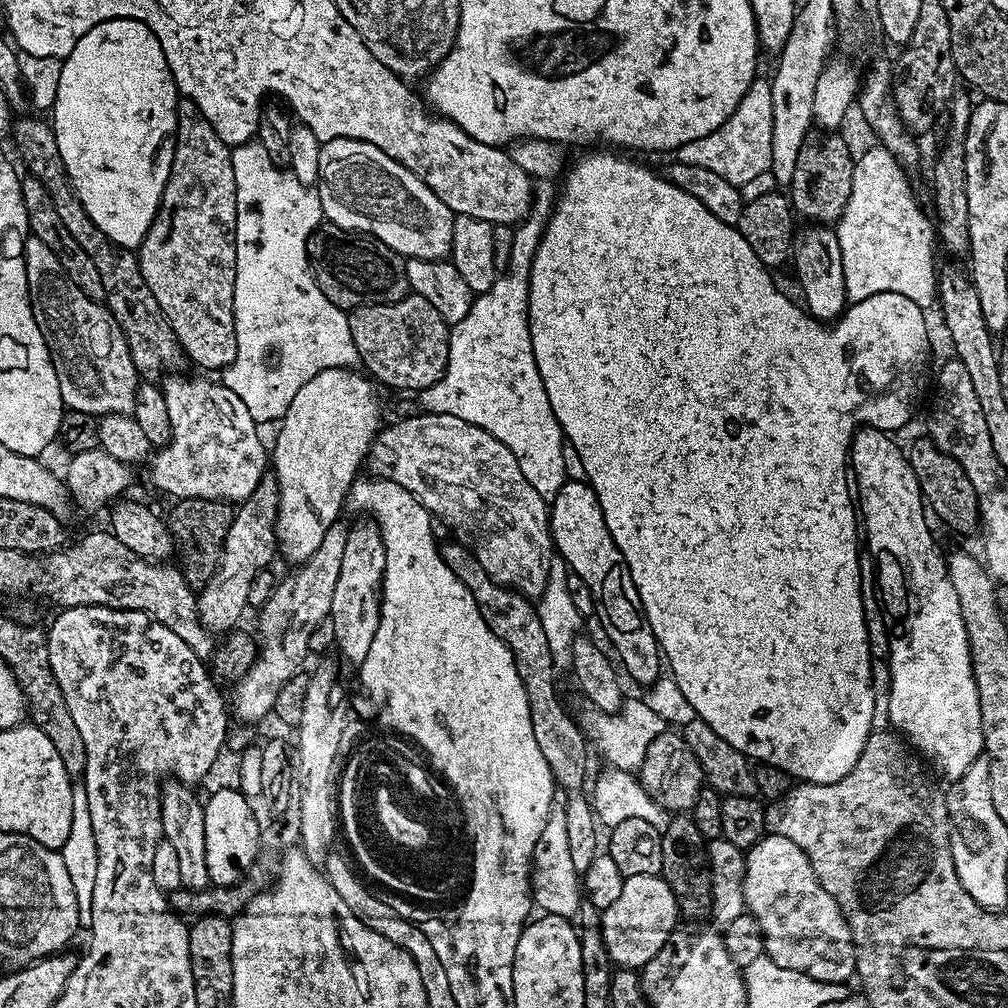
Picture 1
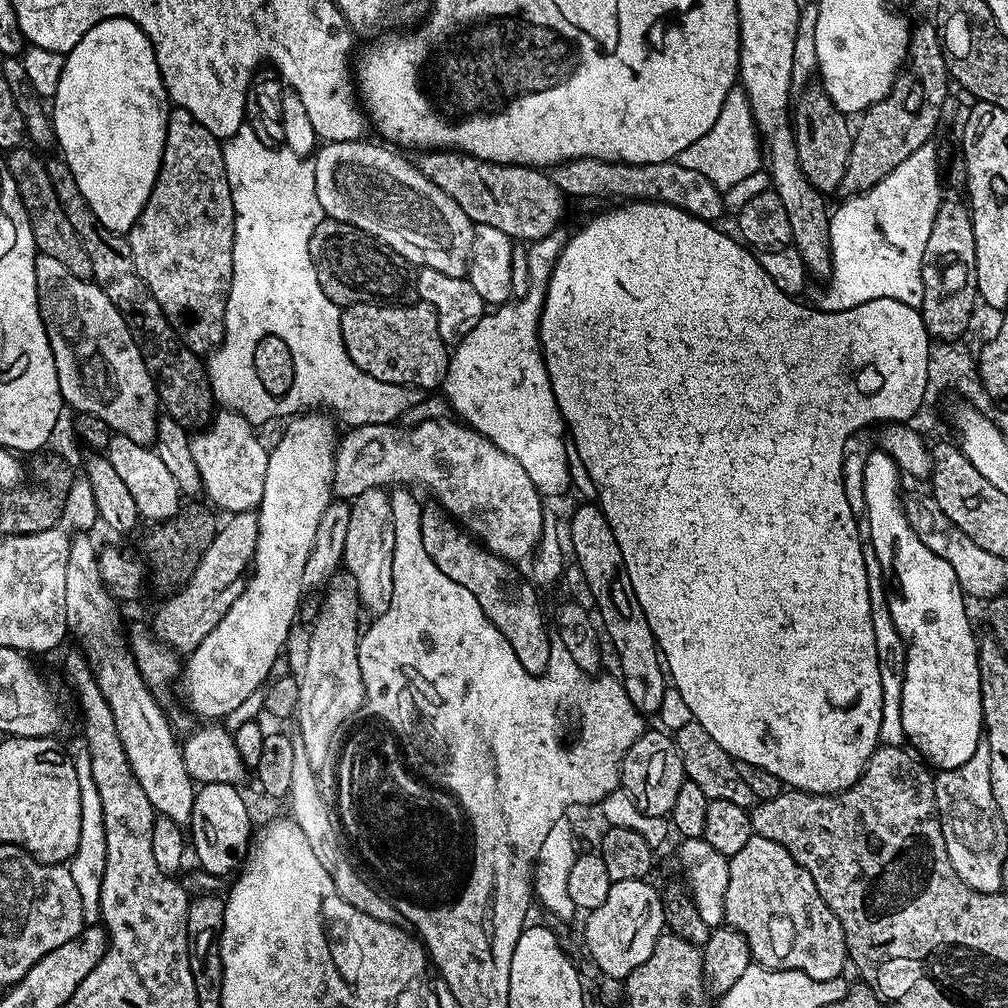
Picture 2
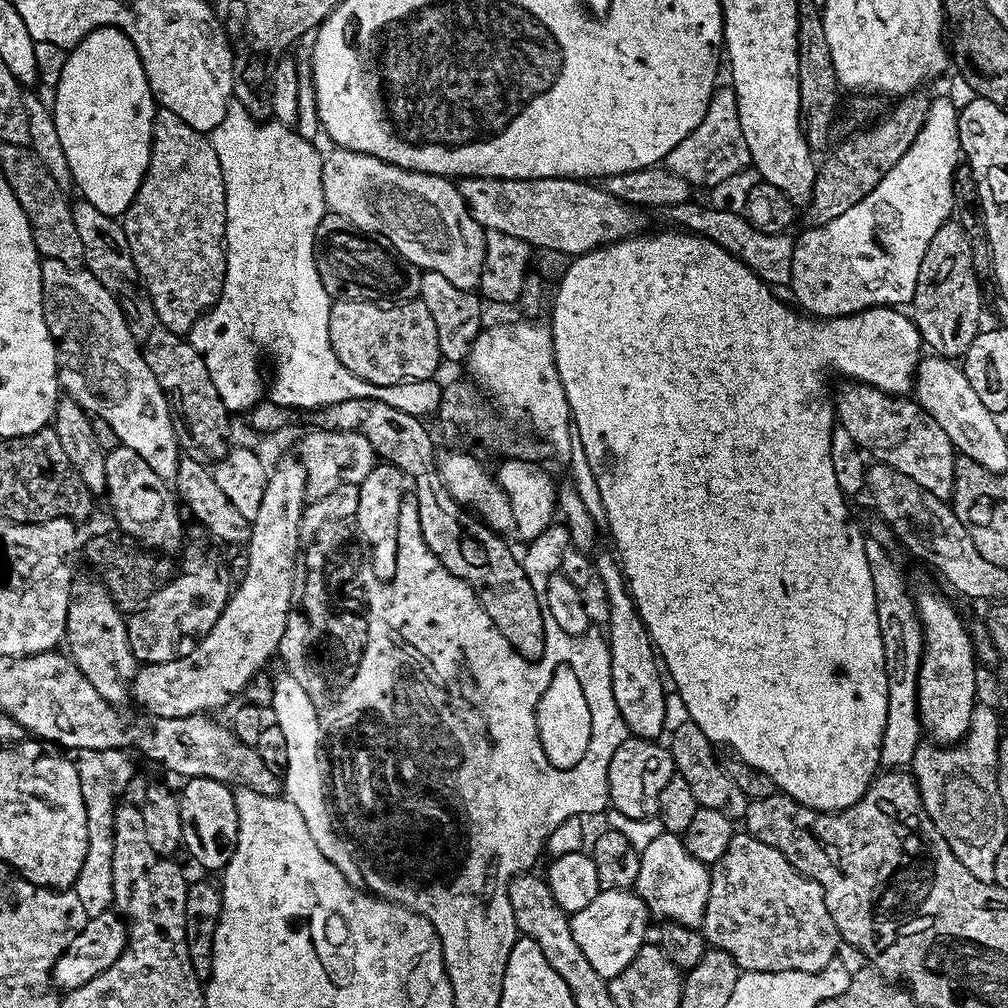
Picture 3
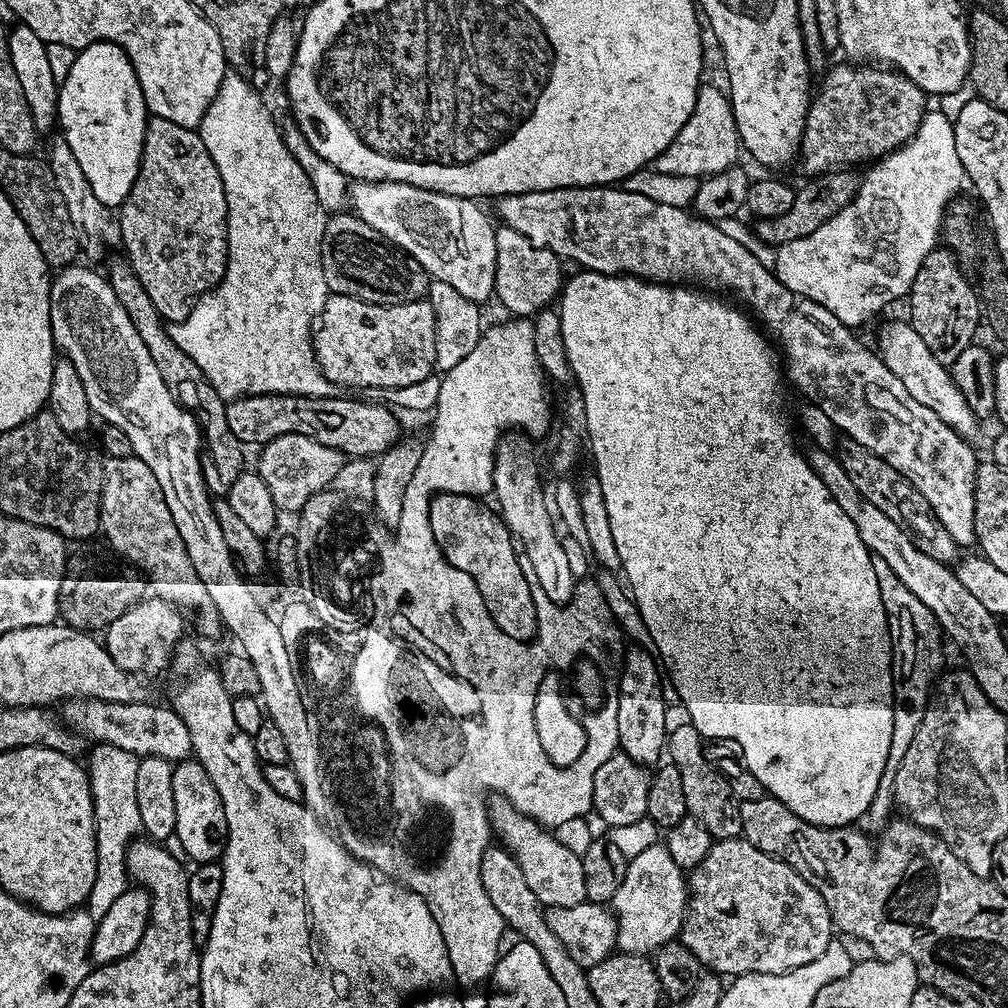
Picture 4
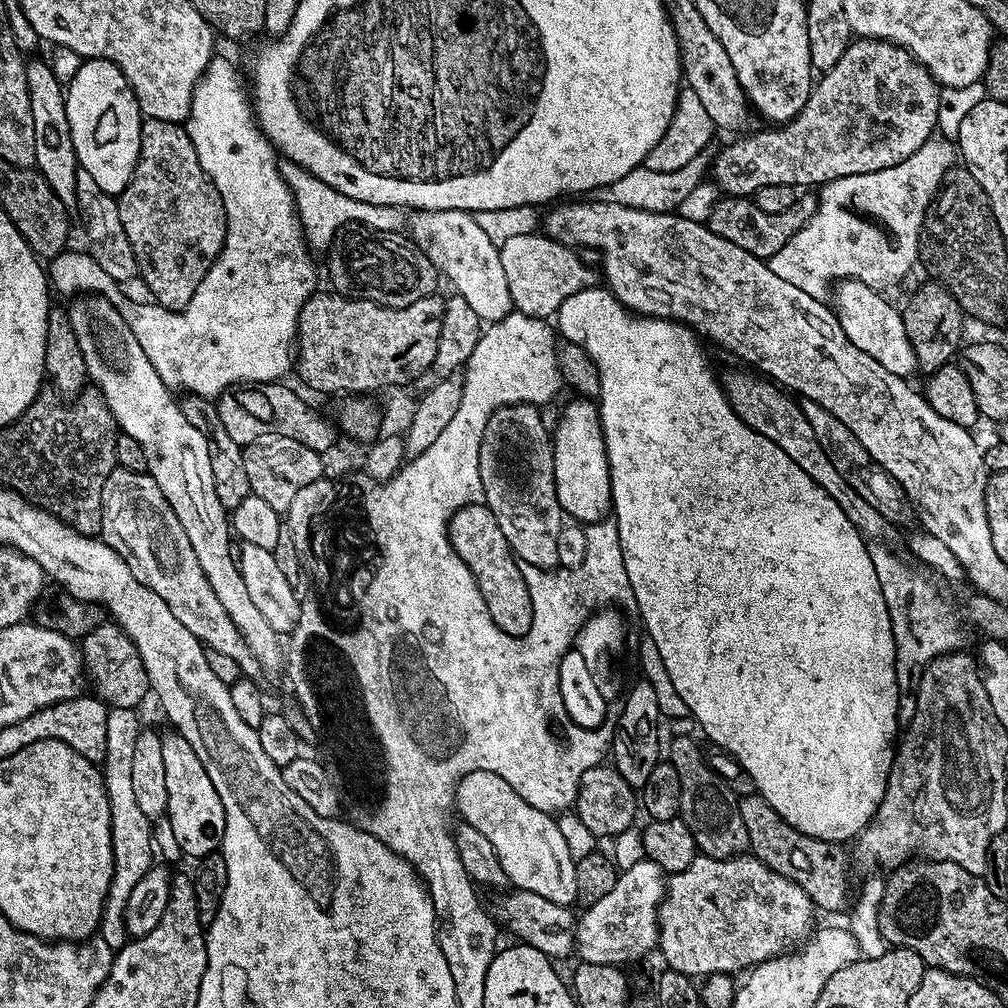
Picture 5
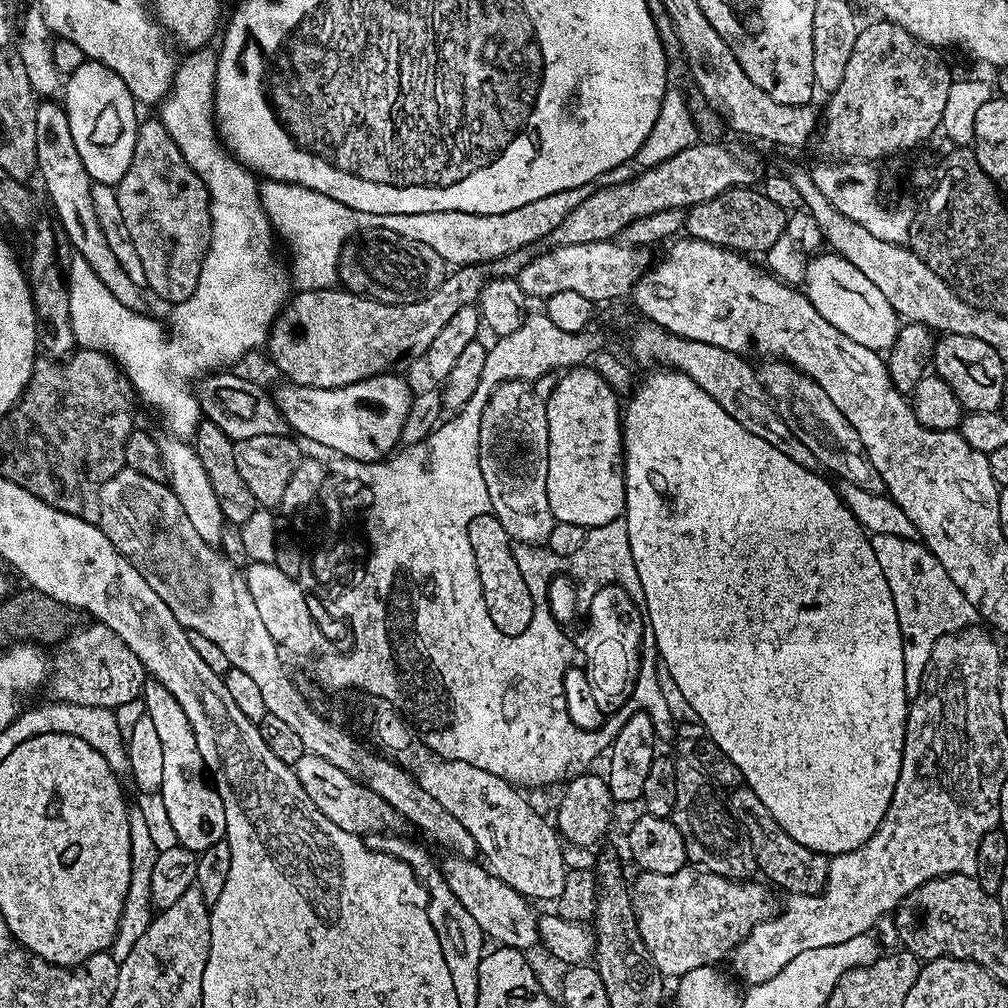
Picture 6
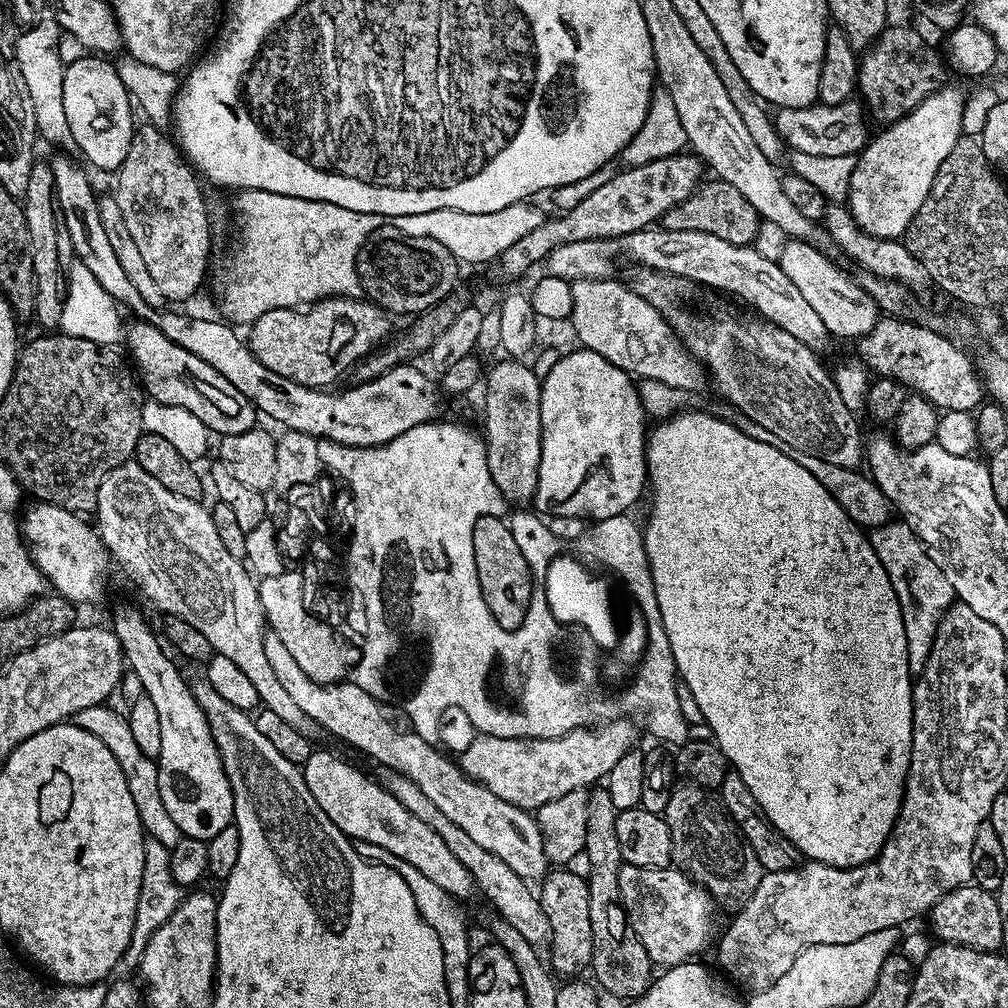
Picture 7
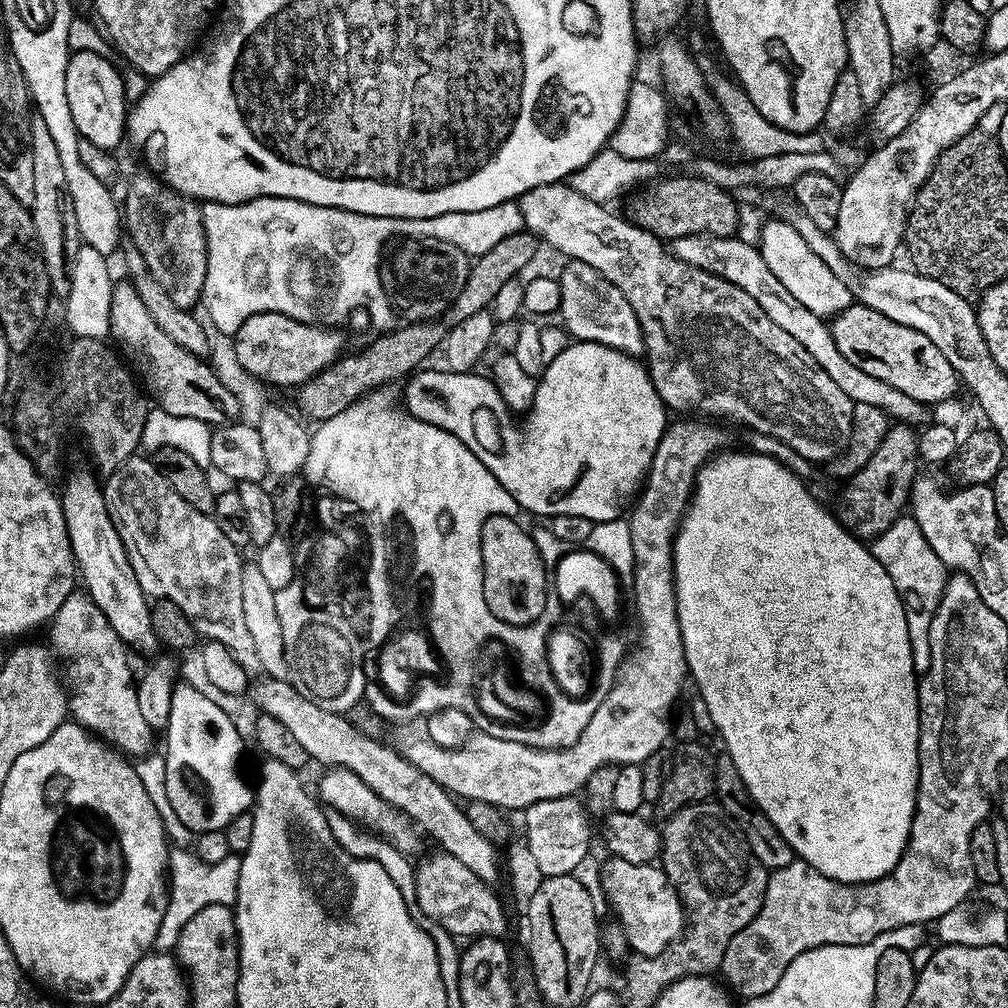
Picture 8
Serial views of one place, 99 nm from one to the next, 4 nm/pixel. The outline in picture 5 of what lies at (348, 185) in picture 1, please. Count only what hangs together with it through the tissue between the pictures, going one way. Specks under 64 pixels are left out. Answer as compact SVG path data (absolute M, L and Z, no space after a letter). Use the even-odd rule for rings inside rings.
M462 210L417 211L412 220L410 239L430 258L430 262L453 284L455 295L466 298L474 314L482 322L495 322L514 311L510 286L506 286L506 273L502 270L500 249L482 230L479 219Z

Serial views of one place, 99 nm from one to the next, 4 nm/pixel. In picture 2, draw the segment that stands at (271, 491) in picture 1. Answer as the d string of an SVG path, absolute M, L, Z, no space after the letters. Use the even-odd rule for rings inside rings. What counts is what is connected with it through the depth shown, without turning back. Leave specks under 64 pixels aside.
M255 511L231 513L228 521L217 527L214 542L210 542L210 550L202 554L202 562L198 562L198 570L194 570L192 579L173 591L176 593L157 610L156 617L150 623L151 631L162 643L175 648L177 653L194 651L202 638L206 638L206 634L210 634L222 618L226 618L226 610L230 610L238 594L242 594L258 546L256 515Z

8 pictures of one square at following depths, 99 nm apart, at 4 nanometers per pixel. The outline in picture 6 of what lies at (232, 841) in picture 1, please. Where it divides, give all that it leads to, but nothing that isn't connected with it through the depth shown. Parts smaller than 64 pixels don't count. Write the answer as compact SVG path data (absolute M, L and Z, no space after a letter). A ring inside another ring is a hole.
M149 679L144 685L142 699L145 713L154 721L158 739L162 742L162 786L159 794L162 802L166 802L176 842L199 854L226 837L226 810L222 806L222 798L206 775L202 754L198 754L198 742L194 742L194 730L190 730L190 718L186 718L170 690L157 680Z

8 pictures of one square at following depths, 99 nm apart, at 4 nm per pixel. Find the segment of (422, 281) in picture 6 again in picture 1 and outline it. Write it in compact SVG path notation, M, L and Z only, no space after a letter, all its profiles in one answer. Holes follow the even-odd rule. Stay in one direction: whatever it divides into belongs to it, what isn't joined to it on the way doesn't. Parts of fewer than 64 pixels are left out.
M321 223L308 240L308 259L322 294L339 308L351 310L362 304L389 304L409 295L408 260L390 250L390 246L381 240L373 240L367 235Z

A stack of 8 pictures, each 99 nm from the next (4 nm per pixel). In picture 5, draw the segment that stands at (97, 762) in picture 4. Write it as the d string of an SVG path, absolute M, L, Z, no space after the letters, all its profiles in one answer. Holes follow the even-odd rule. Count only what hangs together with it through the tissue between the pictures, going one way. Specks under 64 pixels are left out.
M112 708L106 718L106 758L102 765L106 798L110 802L110 834L114 850L114 874L110 878L108 900L104 904L104 914L100 917L98 935L114 950L119 950L126 943L124 931L124 915L130 900L130 893L142 874L150 870L154 863L154 824L138 806L132 784L132 766L134 745L138 742L138 734L142 724L136 717L136 708Z

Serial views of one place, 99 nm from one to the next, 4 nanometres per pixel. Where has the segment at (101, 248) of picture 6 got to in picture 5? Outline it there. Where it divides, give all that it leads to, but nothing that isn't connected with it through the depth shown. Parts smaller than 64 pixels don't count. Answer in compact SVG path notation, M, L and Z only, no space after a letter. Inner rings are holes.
M43 59L27 61L26 86L30 90L30 114L34 117L34 158L36 159L34 167L42 174L42 178L46 178L46 182L50 182L50 190L58 194L58 198L65 206L75 205L75 174L78 165L74 142L70 138L70 118L66 118L65 89L58 82L58 78L54 78L52 67Z

